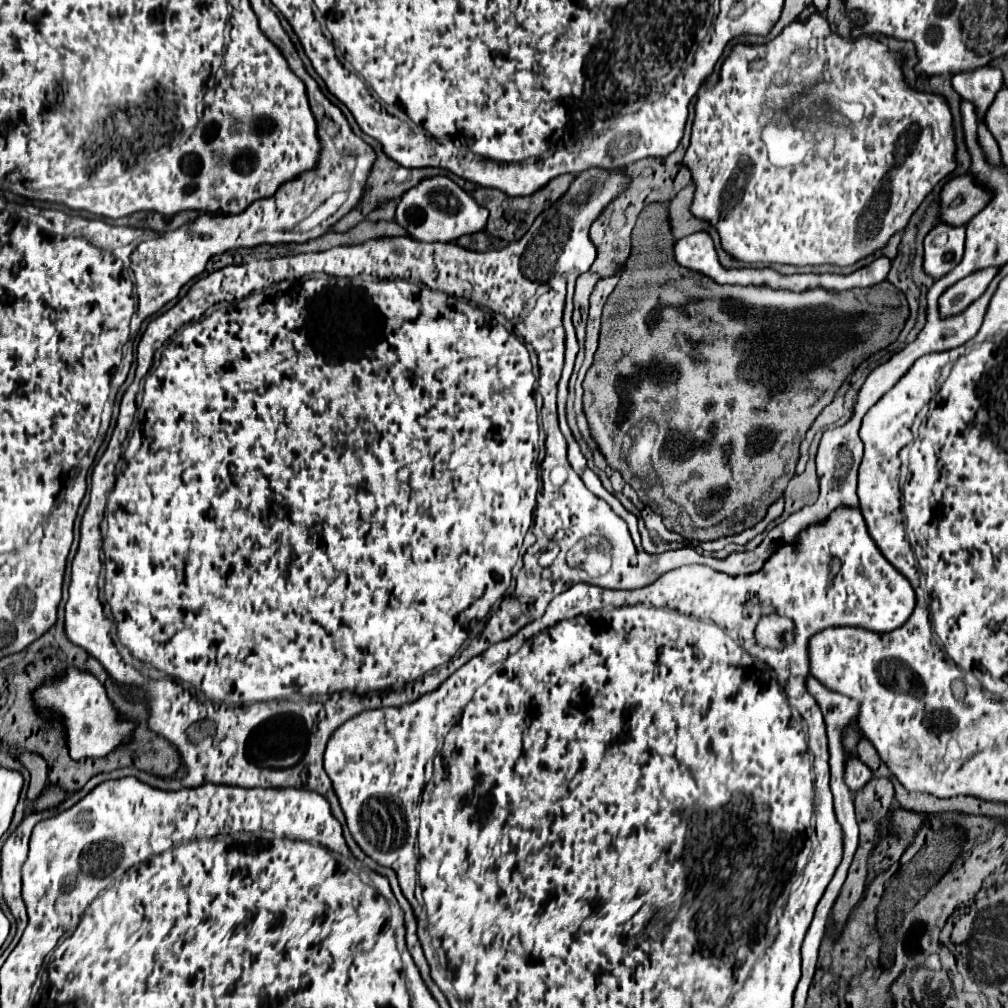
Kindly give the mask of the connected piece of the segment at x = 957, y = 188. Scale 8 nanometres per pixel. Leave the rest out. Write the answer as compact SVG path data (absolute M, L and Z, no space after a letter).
M968 176L952 178L940 192L940 222L966 224L990 200L990 194L976 186Z

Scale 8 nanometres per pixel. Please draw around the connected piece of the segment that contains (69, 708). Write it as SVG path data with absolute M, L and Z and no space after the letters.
M70 668L66 676L60 680L50 682L36 690L34 694L36 704L48 714L48 716L60 716L66 726L66 738L68 738L68 750L74 760L80 758L100 758L110 754L118 744L126 742L132 734L132 724L120 722L118 712L112 708L104 686L88 672L80 672Z

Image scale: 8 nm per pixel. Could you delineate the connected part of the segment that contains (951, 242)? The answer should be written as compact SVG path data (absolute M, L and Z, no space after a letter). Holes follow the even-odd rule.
M942 226L940 230L928 232L928 236L924 238L922 268L930 278L938 280L944 274L948 274L952 268L956 268L956 264L960 264L962 252L964 252L964 226L960 228ZM940 232L946 234L946 244L934 246L932 238L936 238Z

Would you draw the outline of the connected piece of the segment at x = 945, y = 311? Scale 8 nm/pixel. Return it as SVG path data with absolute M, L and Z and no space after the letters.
M986 268L970 274L968 278L962 278L954 286L950 286L940 296L940 316L956 316L964 312L966 306L970 306L976 298L982 296L982 292L988 288L992 278L996 276L998 268Z

